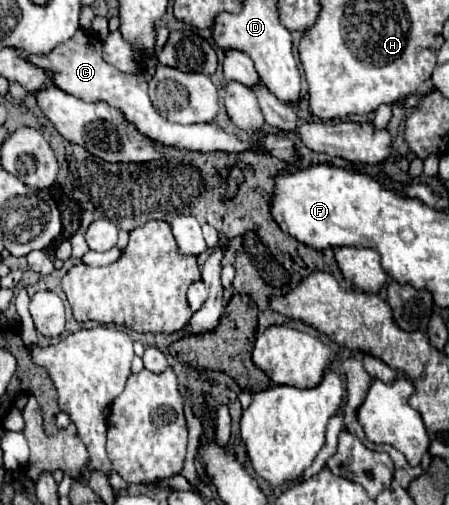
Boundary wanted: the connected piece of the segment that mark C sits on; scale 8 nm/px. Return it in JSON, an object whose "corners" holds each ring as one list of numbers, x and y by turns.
{"corners":[[78,29,78,33,74,33,74,37,70,37,70,41,64,41,52,53,42,55,42,57,30,55,28,61,42,69,50,69,54,73,54,85,60,87,62,91,66,91,78,99,84,99,84,101,106,101,114,109,120,109,124,113,126,121,130,121,142,135,150,137,152,141,158,141,162,145,172,145,172,147,190,149,190,151,228,151,228,153,244,151,244,149,252,147,252,149,260,149,264,153,272,153,286,163,294,163,298,159,298,155,294,151,294,141,288,139,288,135,264,135,262,141,250,143,250,141,238,139,236,135,224,133,220,127,210,125,210,123,178,125,178,123,170,123,168,119,160,117,148,97,146,79,140,75,136,77,132,73,122,73,122,71,114,69,112,65,108,65,102,59,100,39,82,29]]}

